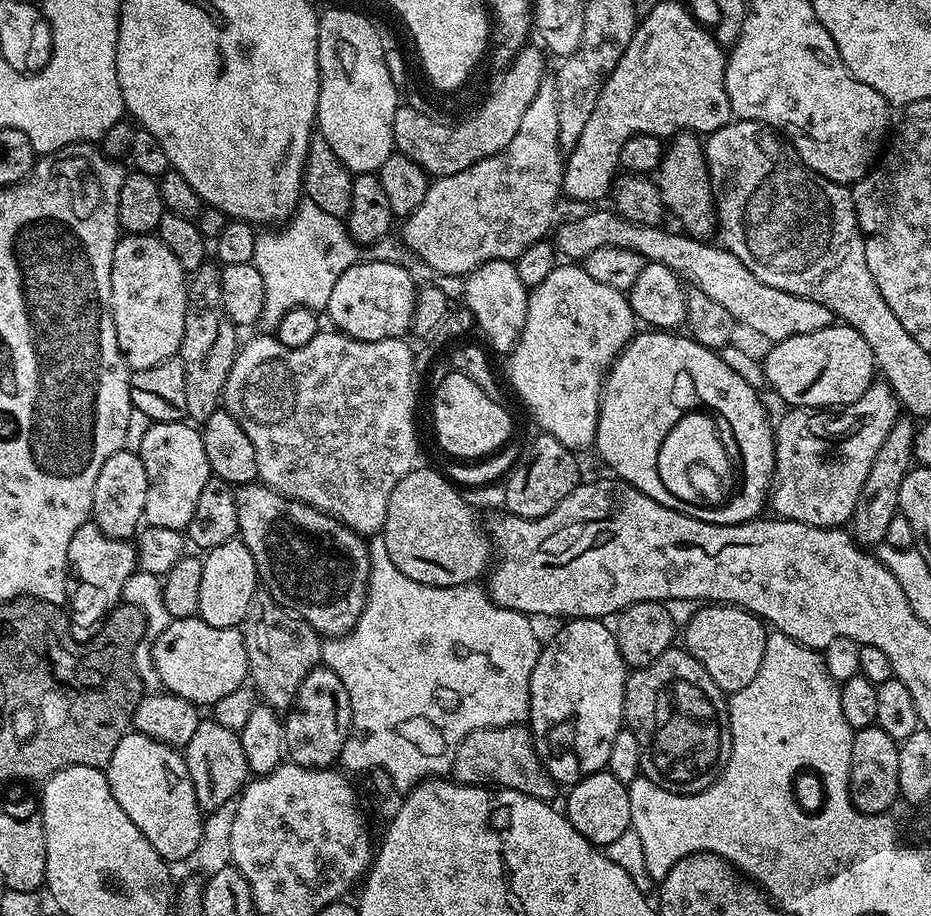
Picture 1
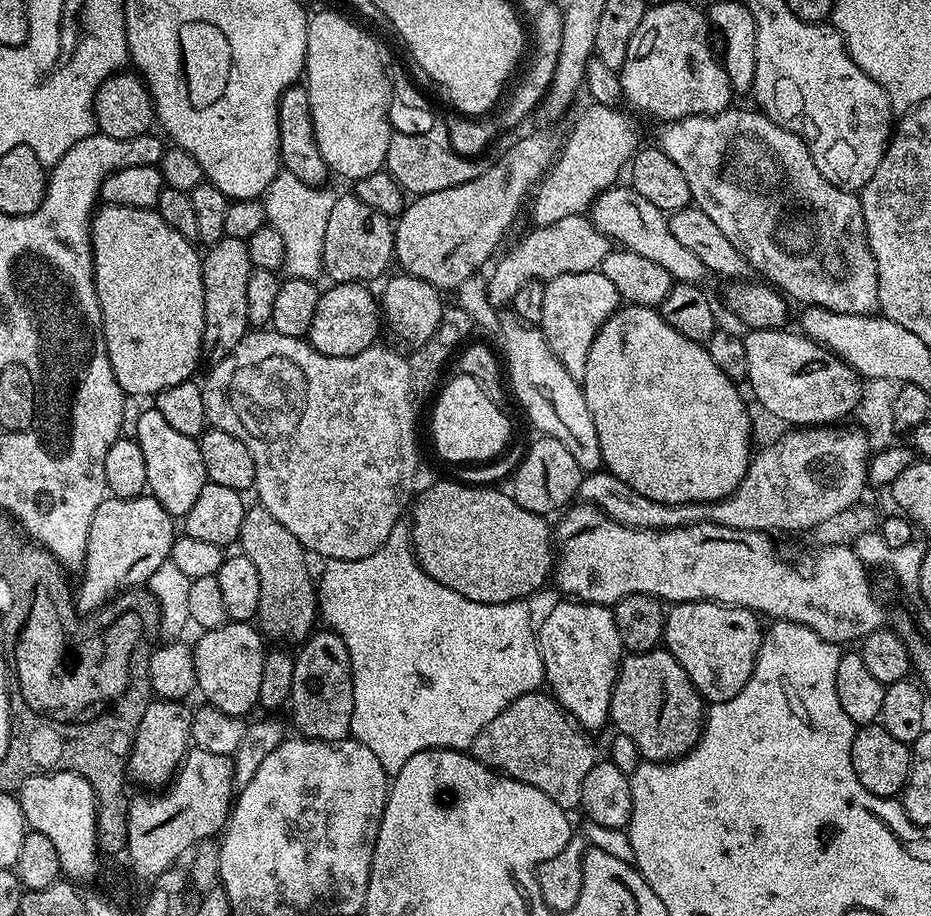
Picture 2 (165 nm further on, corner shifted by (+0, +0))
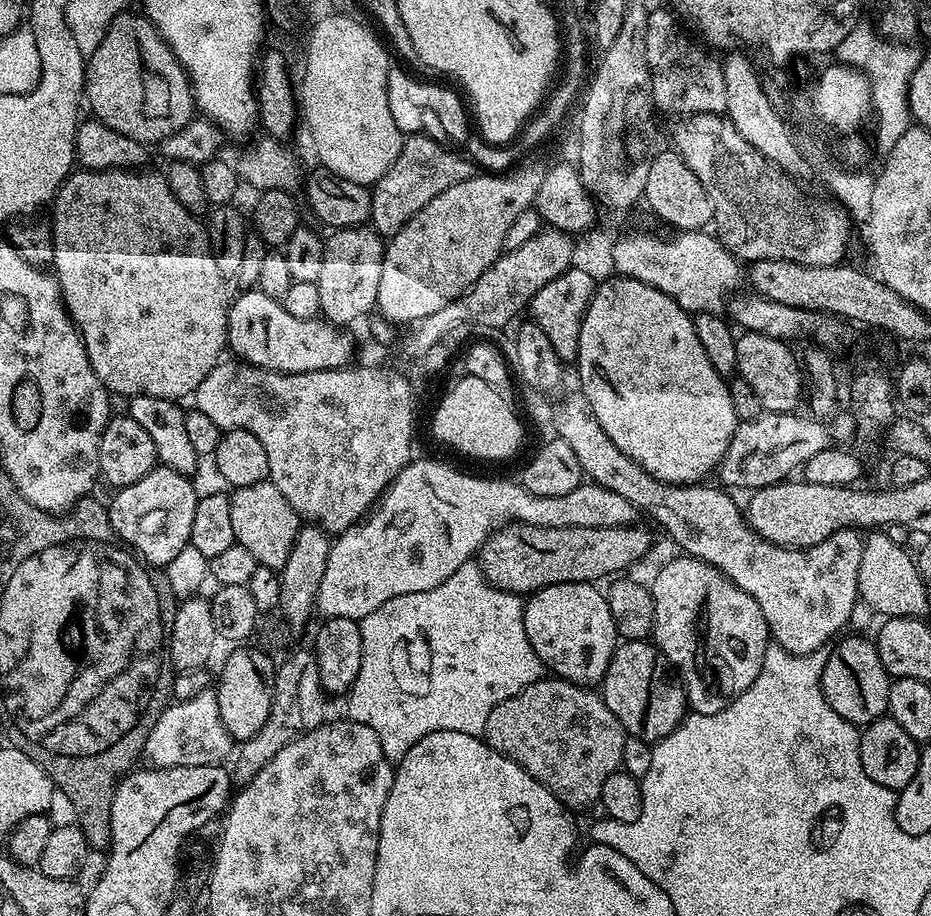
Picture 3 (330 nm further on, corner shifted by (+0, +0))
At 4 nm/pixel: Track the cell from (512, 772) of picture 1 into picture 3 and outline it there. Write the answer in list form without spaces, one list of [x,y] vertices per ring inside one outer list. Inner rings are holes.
[[[559,678],[536,680],[514,698],[494,706],[482,733],[491,748],[518,762],[569,810],[588,808],[599,801],[602,782],[621,771],[625,735],[599,691]]]

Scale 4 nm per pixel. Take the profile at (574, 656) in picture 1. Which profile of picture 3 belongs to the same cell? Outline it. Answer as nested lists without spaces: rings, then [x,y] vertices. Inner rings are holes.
[[[595,583],[546,586],[531,593],[524,606],[524,625],[530,646],[534,646],[538,658],[549,673],[555,674],[559,679],[570,680],[573,684],[599,685],[610,666],[610,658],[616,652],[618,637],[614,618],[610,618],[608,597],[596,588],[599,587]]]

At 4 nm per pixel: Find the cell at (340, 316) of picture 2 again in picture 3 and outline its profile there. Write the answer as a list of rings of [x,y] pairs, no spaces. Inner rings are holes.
[[[244,290],[241,296],[231,301],[228,310],[228,348],[233,357],[239,358],[246,364],[257,364],[260,368],[267,368],[270,372],[289,372],[302,374],[303,372],[321,372],[331,368],[347,368],[352,360],[351,331],[343,327],[329,324],[323,318],[307,320],[294,318],[290,310],[286,310],[281,301],[270,298],[265,292],[259,290]]]

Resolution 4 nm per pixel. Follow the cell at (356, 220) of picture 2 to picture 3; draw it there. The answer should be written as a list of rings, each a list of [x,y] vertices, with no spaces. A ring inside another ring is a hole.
[[[371,226],[342,228],[331,233],[326,240],[326,266],[322,278],[316,283],[318,298],[322,301],[320,316],[329,324],[352,326],[368,311],[376,308],[378,282],[382,282],[382,262],[385,241]]]

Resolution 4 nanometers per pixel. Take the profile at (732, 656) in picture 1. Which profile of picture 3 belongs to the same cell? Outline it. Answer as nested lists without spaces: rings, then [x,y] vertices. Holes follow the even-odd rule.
[[[680,554],[677,557],[677,560],[670,561],[657,574],[656,581],[651,581],[650,584],[652,597],[654,598],[654,626],[652,627],[651,639],[654,641],[656,647],[659,648],[660,655],[678,673],[678,679],[683,684],[684,694],[688,698],[689,709],[692,712],[701,712],[707,716],[718,714],[735,696],[742,695],[750,686],[750,682],[754,682],[754,678],[758,678],[758,674],[762,670],[764,655],[768,647],[770,647],[768,623],[766,622],[766,618],[762,618],[762,610],[758,606],[758,602],[754,602],[754,598],[750,598],[750,594],[746,594],[734,581],[725,578],[714,565],[707,564],[704,560],[695,560],[687,554]]]

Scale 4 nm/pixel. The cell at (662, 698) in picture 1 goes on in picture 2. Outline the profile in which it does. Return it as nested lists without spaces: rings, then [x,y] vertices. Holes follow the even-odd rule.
[[[657,646],[650,652],[633,652],[621,659],[608,714],[611,727],[632,739],[645,761],[667,762],[679,760],[700,740],[706,701],[680,663]]]

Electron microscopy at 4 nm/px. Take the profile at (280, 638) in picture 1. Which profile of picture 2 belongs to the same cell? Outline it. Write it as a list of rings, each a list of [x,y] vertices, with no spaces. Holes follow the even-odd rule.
[[[253,506],[245,511],[242,518],[238,548],[258,569],[260,597],[256,614],[259,631],[269,641],[305,641],[318,624],[318,588],[314,576],[308,573],[308,564],[304,561],[306,550],[298,538],[290,534],[290,530],[286,530],[286,526],[270,514],[270,510]]]

